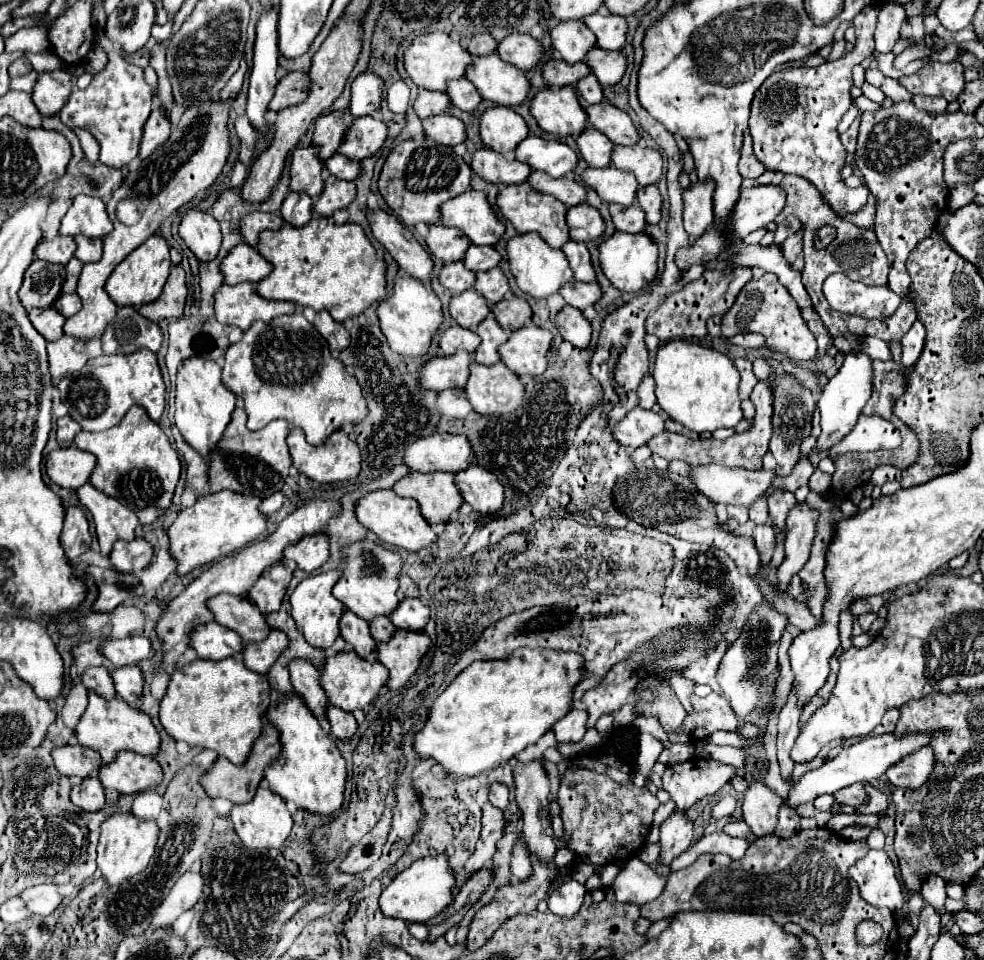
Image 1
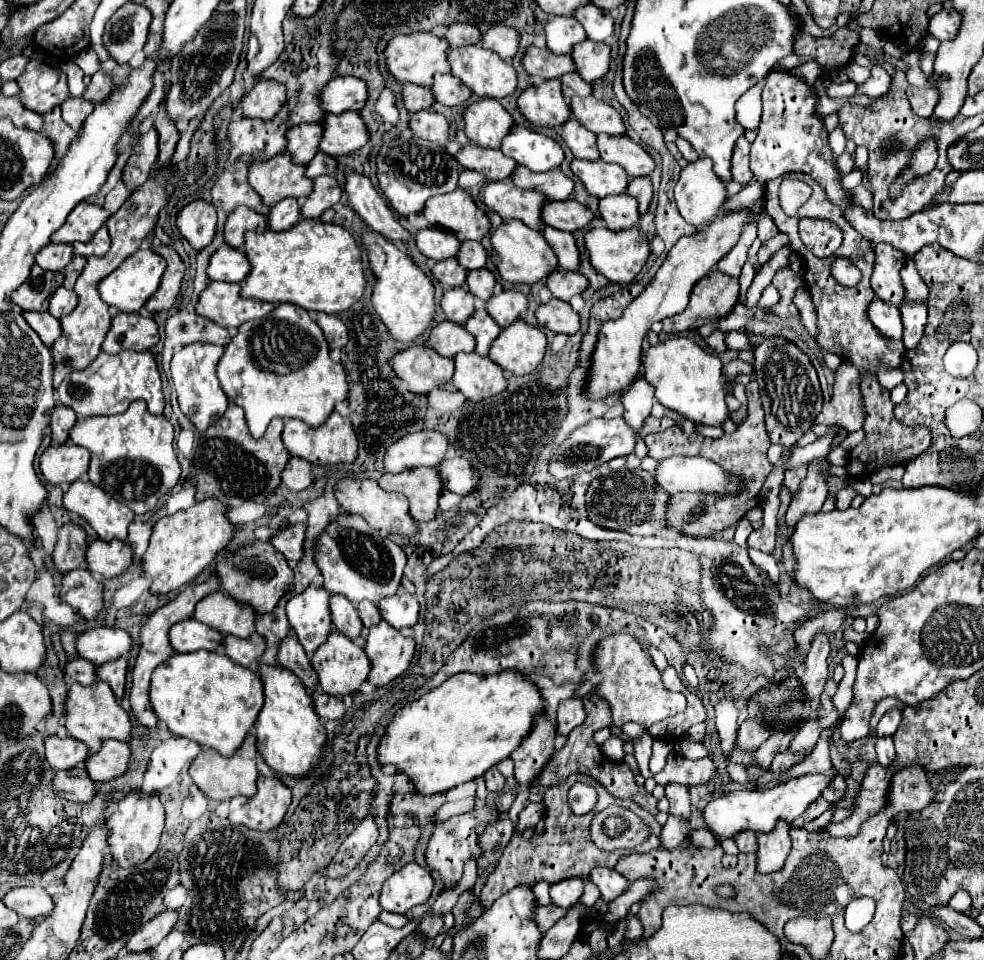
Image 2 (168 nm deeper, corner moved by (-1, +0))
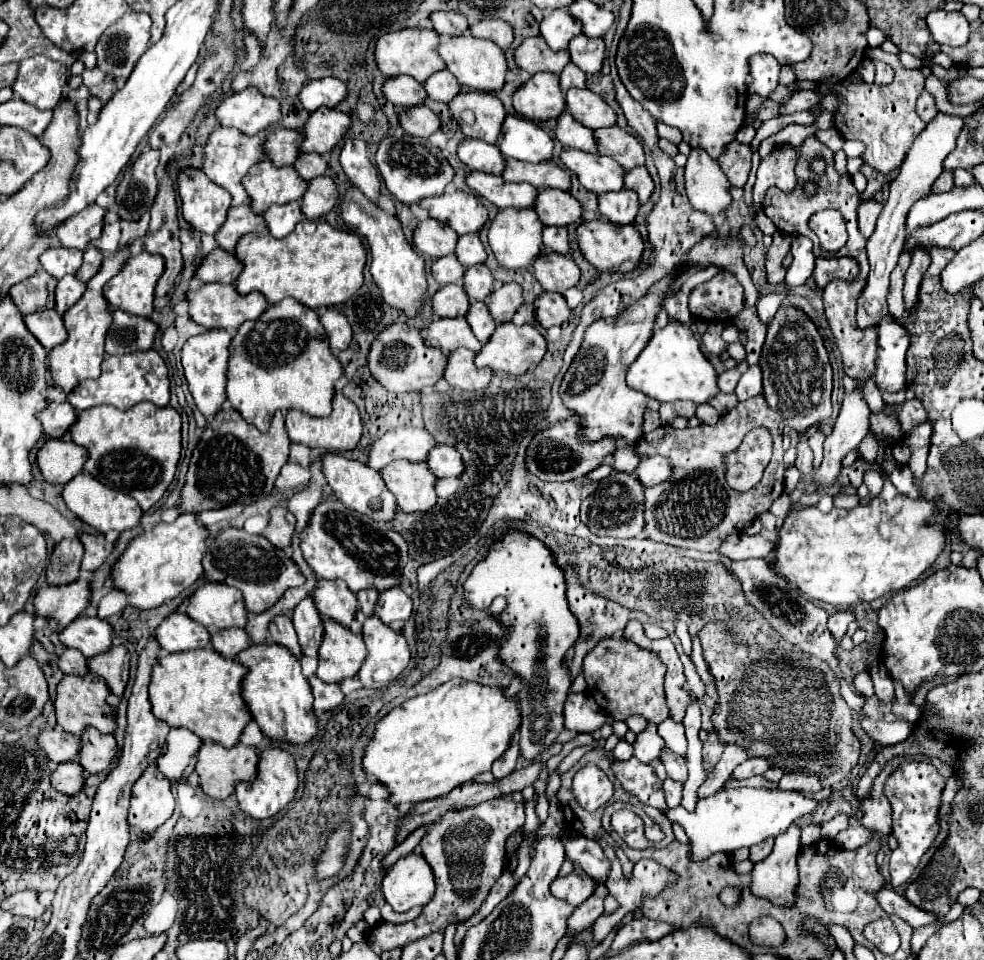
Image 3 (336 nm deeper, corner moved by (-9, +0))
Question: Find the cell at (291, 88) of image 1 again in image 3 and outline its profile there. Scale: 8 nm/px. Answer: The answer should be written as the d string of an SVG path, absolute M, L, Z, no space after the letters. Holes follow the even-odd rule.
M248 87L226 97L216 109L216 117L222 127L236 127L246 135L256 135L282 119L282 105L274 97L262 95L256 87Z

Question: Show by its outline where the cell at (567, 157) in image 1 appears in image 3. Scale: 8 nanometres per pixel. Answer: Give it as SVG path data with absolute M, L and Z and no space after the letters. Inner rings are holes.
M508 115L498 137L498 147L508 159L512 157L528 163L544 163L552 159L554 141L534 121Z

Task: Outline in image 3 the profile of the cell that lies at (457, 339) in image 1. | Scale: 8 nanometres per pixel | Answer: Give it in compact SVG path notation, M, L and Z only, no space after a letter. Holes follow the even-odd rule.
M464 317L436 319L426 329L426 345L442 349L446 355L458 347L466 347L466 349L472 349L476 353L482 349L482 343L470 331L470 325L466 323Z

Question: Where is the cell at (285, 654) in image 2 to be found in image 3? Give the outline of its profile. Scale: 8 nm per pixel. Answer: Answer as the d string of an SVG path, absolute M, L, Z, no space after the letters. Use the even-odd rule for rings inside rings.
M280 615L280 617L276 617L276 619L270 623L270 639L272 639L274 643L290 649L294 657L298 657L298 659L304 657L304 655L302 655L302 649L300 649L300 643L298 643L298 639L296 639L296 631L294 631L294 625L292 625L290 617Z

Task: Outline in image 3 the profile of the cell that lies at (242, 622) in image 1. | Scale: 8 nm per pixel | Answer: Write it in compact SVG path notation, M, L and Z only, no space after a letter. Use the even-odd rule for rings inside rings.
M206 583L192 593L186 613L204 627L244 629L248 611L238 589L224 583Z

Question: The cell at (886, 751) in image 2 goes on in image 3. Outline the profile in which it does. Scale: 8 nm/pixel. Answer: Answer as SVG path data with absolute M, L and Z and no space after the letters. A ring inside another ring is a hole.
M868 717L862 721L862 729L880 747L892 747L896 743L902 743L910 735L910 731L912 731L910 723L906 723L906 721L886 723L886 721L872 721Z

